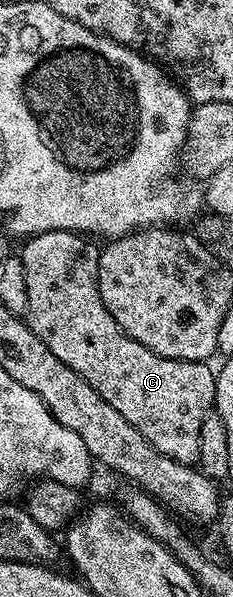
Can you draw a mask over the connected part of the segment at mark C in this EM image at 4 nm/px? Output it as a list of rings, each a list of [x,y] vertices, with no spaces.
[[[48,231],[38,235],[30,235],[19,251],[23,261],[23,273],[27,277],[27,309],[24,318],[29,328],[63,361],[63,365],[71,365],[107,405],[117,412],[123,413],[160,455],[171,457],[180,463],[196,464],[199,457],[199,429],[203,429],[203,421],[215,407],[215,389],[217,376],[208,362],[179,361],[159,357],[151,353],[139,341],[121,332],[121,326],[107,313],[107,305],[103,305],[103,297],[99,297],[97,284],[97,266],[101,256],[98,244],[90,241],[84,234],[75,231]]]

